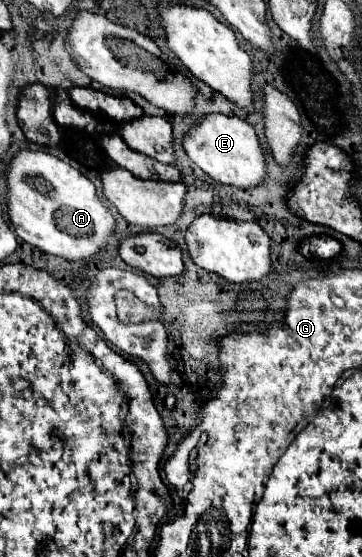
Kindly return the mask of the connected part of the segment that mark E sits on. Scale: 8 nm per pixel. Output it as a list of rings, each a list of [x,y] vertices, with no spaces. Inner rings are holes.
[[[222,113],[204,115],[196,125],[192,125],[184,133],[182,147],[186,155],[218,183],[248,189],[262,183],[266,177],[264,153],[256,137],[256,131],[250,123],[246,123],[240,117],[228,117]]]

